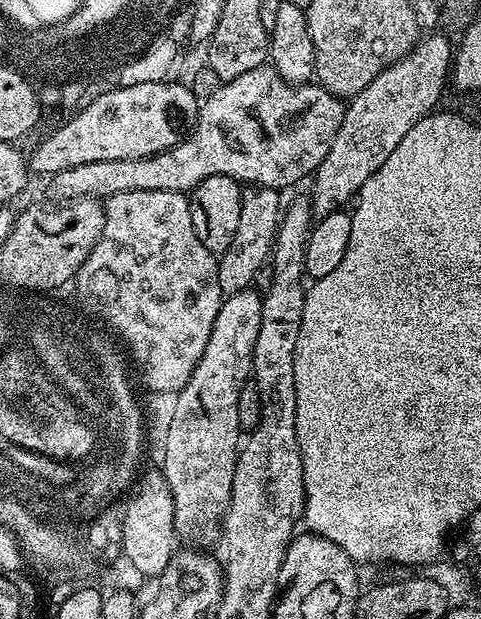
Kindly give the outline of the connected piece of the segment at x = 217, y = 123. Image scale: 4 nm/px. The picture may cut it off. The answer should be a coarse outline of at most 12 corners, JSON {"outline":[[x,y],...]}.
{"outline":[[265,63],[142,159],[51,174],[53,198],[185,195],[214,175],[287,190],[345,102]]}

